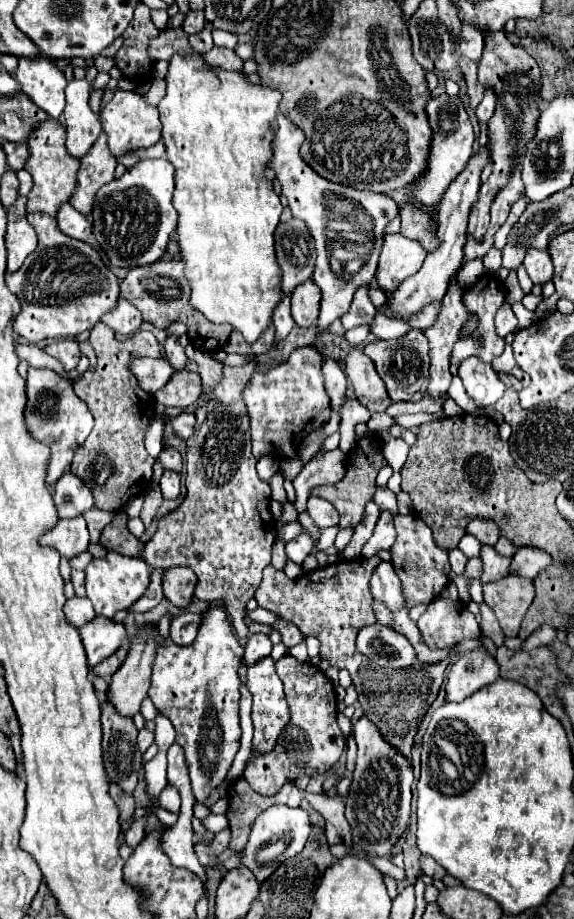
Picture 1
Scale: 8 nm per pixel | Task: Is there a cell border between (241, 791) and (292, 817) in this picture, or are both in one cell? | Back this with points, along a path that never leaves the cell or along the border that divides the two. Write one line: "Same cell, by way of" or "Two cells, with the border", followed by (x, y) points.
Two cells, with the border (242, 853), (244, 845), (247, 845), (253, 822), (255, 822), (259, 814), (262, 814), (267, 808), (276, 805), (300, 807)

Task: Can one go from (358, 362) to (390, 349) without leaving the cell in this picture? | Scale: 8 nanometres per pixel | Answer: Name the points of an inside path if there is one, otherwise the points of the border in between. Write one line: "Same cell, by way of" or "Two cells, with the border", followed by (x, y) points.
Two cells, with the border (362, 350), (371, 358), (376, 371), (383, 379), (384, 387), (387, 387), (388, 395), (391, 397), (392, 402)

